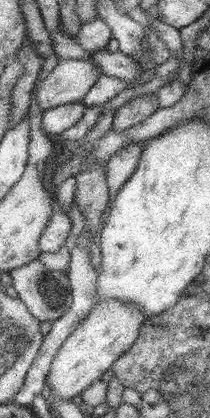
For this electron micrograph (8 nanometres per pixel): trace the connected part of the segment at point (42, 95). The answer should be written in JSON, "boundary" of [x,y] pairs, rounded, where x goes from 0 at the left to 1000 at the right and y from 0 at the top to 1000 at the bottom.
{"boundary":[[[386,141],[286,144],[167,211],[152,256],[195,268],[290,249],[386,242],[471,175],[433,148]]]}

